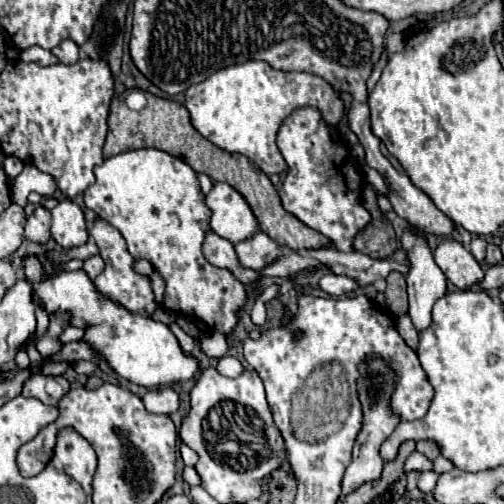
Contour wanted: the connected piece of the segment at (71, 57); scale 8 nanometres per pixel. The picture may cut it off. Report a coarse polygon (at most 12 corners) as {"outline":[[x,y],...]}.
{"outline":[[64,40],[52,48],[52,54],[62,64],[78,62],[78,46]]}

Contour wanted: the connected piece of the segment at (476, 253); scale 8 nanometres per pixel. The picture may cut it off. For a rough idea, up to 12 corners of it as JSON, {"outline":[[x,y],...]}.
{"outline":[[474,238],[470,244],[472,256],[486,268],[486,242]]}

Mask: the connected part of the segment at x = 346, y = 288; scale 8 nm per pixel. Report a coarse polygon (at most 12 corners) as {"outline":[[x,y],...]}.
{"outline":[[328,272],[320,278],[320,288],[332,296],[358,290],[350,276]]}

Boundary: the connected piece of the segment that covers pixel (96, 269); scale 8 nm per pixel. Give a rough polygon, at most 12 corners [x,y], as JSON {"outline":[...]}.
{"outline":[[100,256],[84,260],[86,274],[94,278],[104,270]]}

